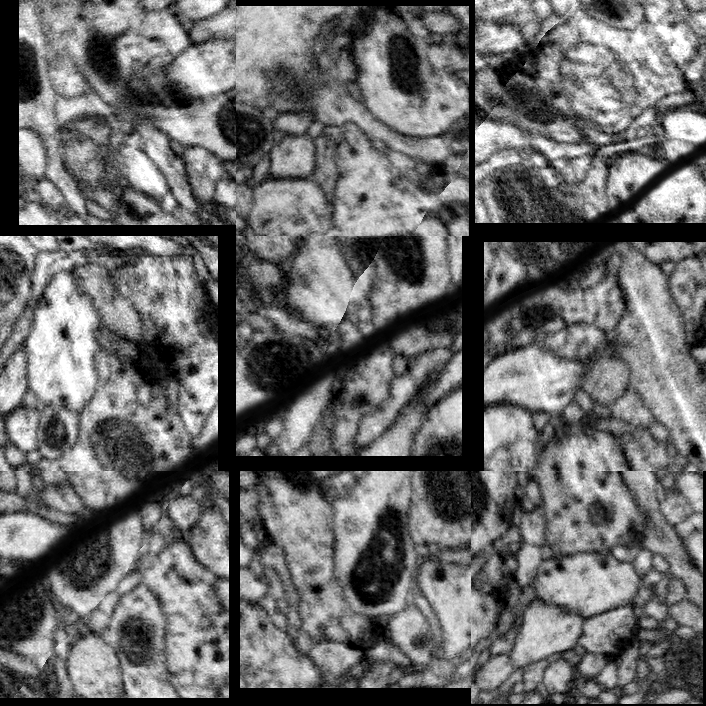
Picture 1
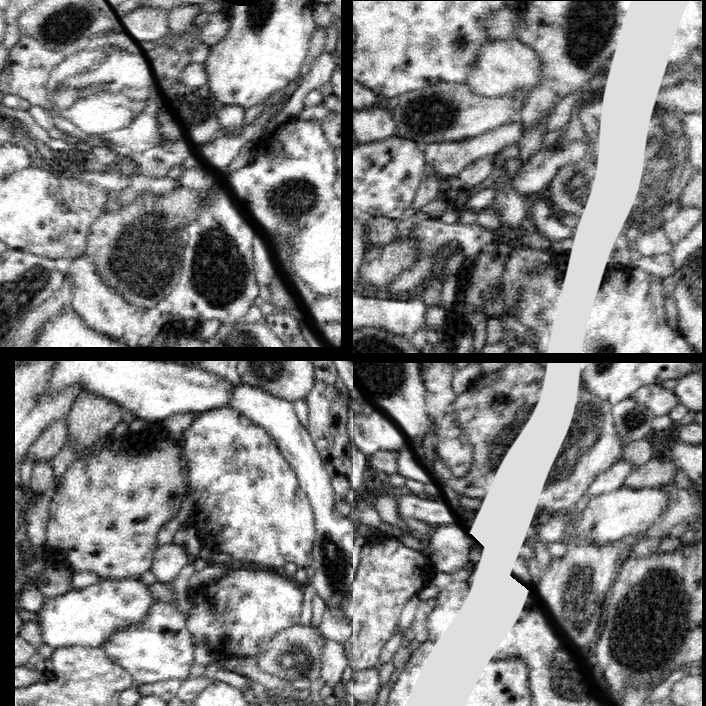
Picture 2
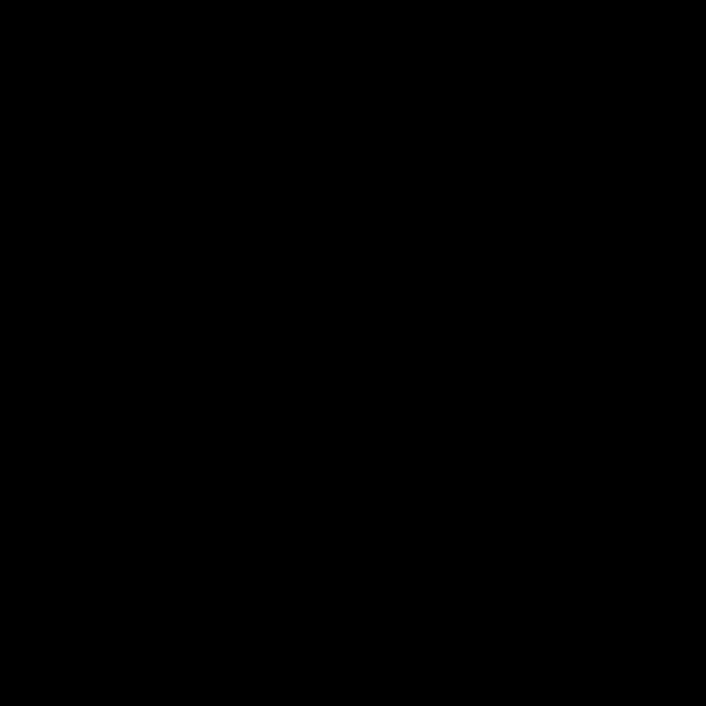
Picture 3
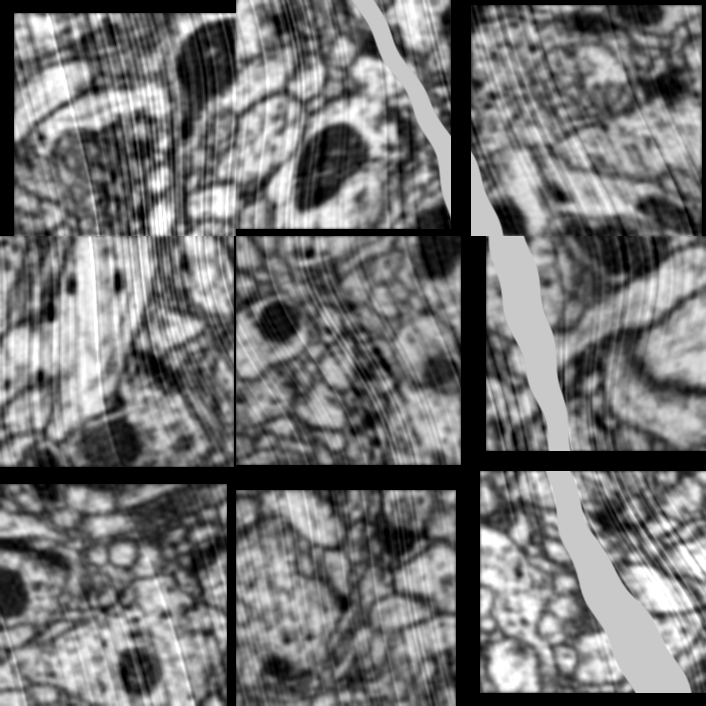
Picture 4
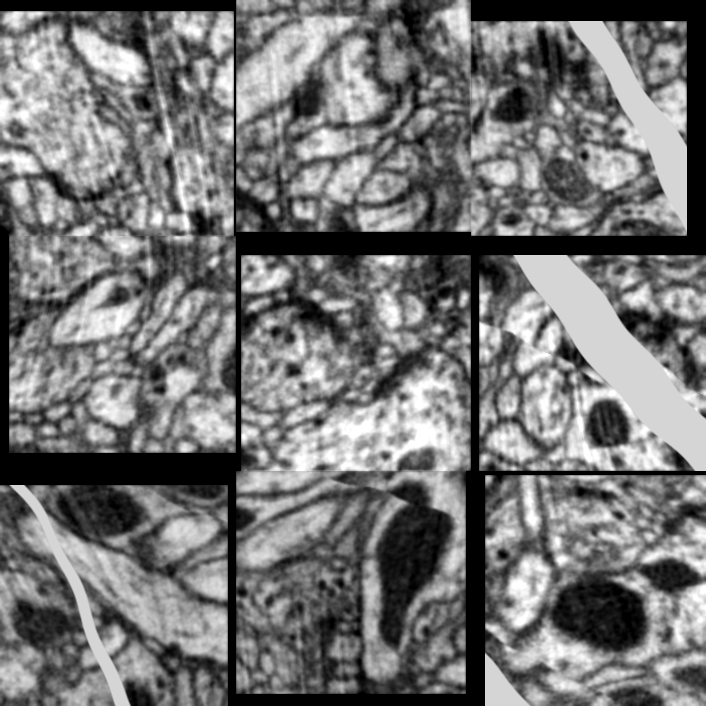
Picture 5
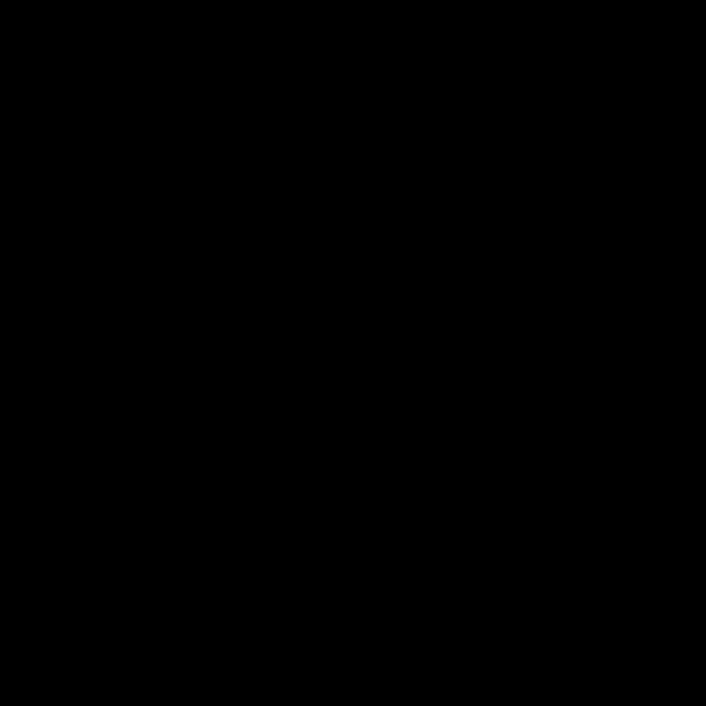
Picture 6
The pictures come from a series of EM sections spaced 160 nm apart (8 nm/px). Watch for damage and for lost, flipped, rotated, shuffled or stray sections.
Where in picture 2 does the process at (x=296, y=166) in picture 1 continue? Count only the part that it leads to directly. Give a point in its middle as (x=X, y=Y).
(x=373, y=124)

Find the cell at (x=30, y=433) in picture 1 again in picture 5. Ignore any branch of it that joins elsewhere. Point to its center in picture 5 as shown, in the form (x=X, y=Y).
(x=332, y=142)

